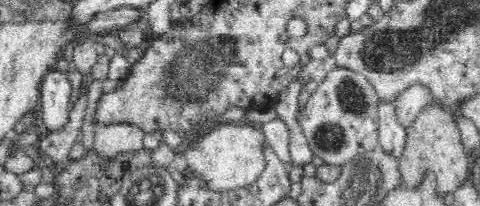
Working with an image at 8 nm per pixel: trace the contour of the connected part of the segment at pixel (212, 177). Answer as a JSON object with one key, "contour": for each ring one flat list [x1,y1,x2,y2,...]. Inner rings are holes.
{"contour":[[223,123,214,126,197,142,186,144,180,154,187,158,189,167,193,167,212,189,240,188,254,182,264,168,260,143,266,140,261,127,240,123]]}

